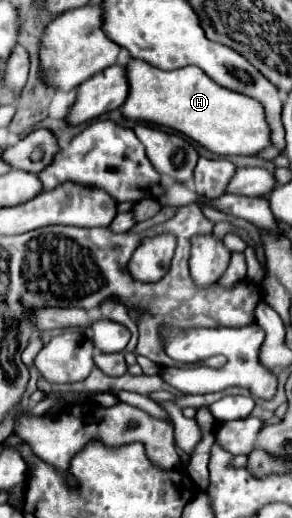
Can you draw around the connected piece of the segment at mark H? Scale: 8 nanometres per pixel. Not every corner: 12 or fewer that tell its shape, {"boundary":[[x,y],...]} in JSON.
{"boundary":[[127,66],[125,118],[219,156],[271,146],[261,102],[201,68]]}

